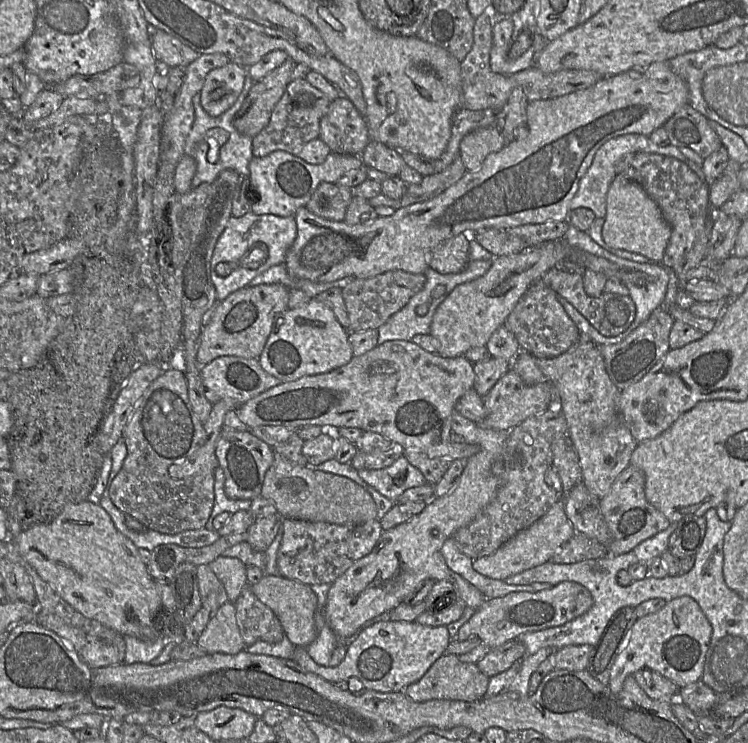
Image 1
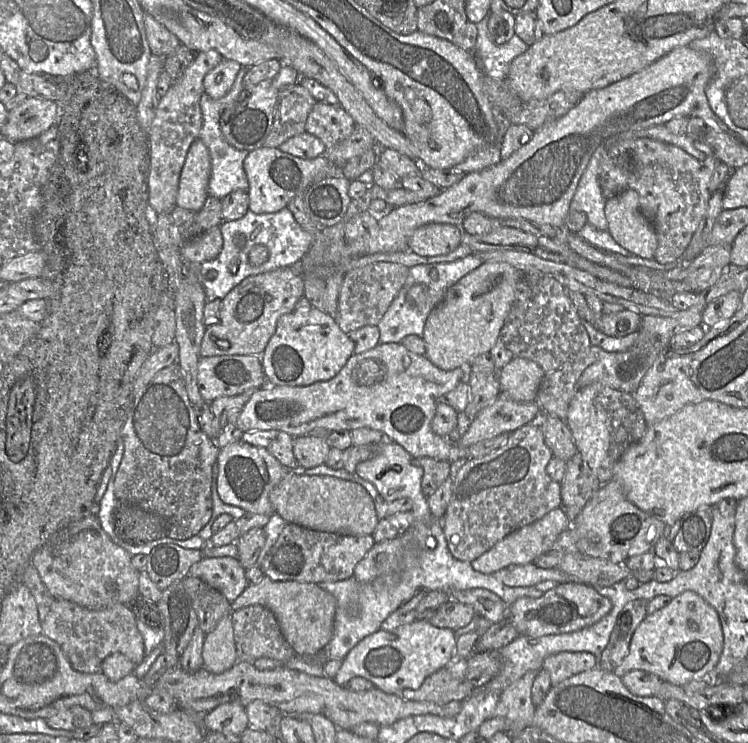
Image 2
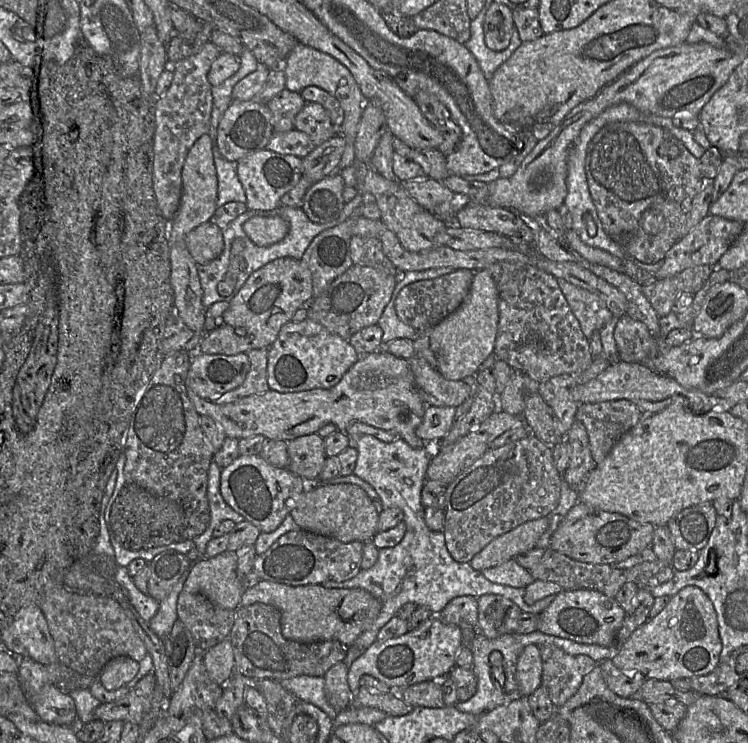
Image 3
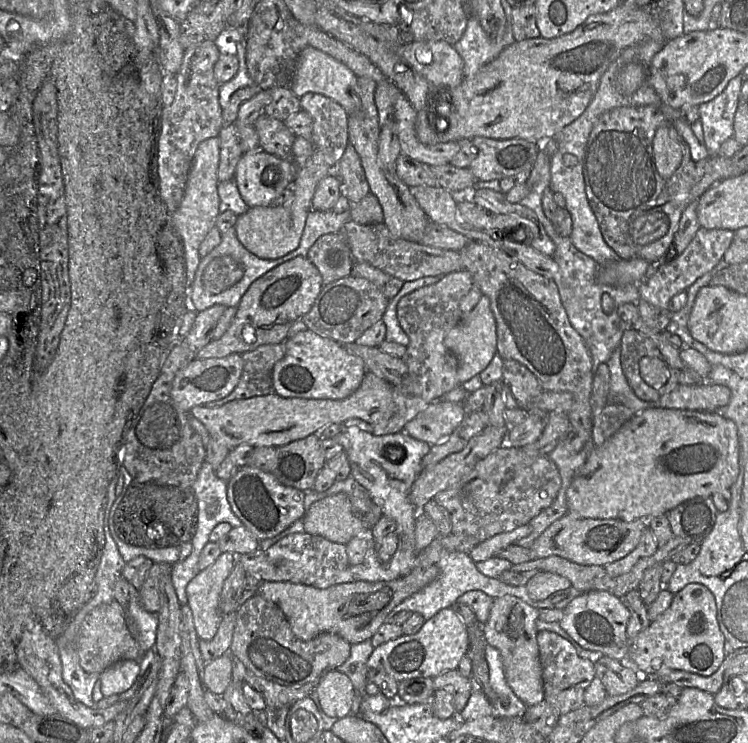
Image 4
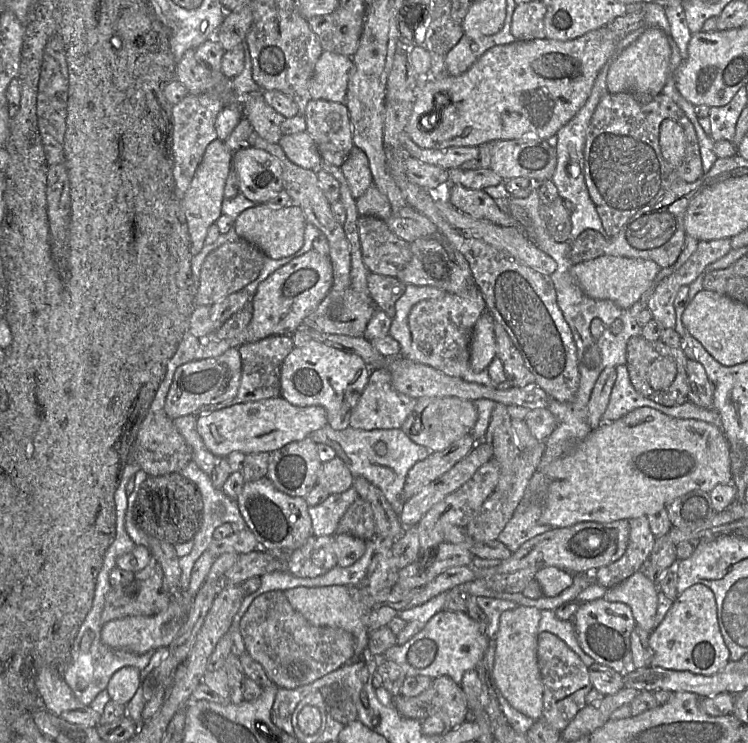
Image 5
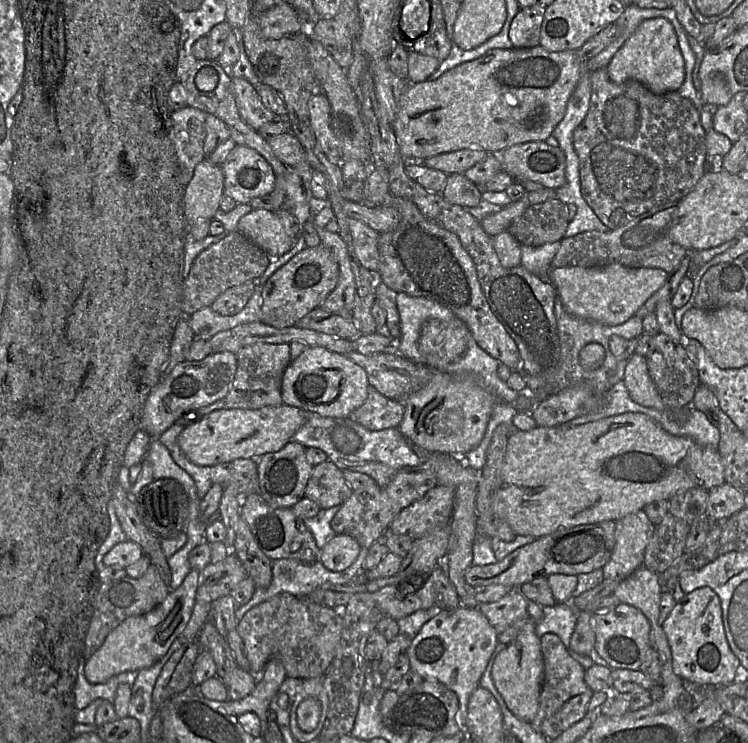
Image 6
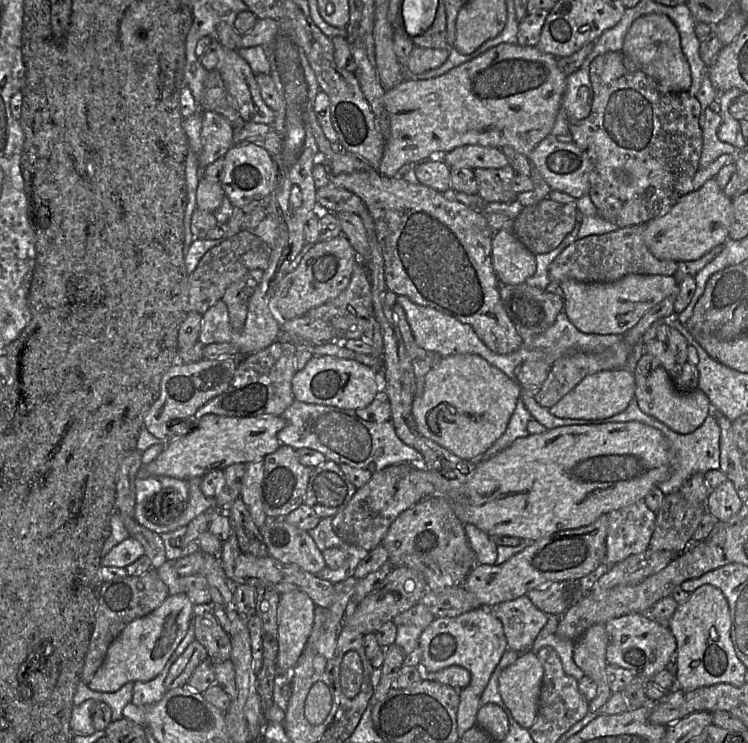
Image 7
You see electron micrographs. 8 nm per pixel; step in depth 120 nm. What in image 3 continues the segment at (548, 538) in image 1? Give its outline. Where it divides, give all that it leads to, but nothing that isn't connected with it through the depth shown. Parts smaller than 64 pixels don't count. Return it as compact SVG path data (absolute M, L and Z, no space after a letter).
M547 517L527 521L493 539L469 563L473 569L482 571L515 559L519 554L535 548L548 527Z

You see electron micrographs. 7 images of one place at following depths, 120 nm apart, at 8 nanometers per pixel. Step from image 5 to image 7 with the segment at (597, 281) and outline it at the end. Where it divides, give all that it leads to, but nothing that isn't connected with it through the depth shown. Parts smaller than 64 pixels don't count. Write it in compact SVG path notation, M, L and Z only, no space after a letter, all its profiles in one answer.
M627 274L605 283L566 280L559 284L559 292L563 297L563 312L581 332L623 334L652 307L669 296L679 282L673 275Z

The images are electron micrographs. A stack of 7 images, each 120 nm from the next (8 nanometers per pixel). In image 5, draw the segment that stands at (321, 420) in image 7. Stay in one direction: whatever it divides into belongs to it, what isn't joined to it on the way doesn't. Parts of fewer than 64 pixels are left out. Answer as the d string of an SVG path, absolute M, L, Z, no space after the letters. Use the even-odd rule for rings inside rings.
M327 423L311 432L309 437L316 444L323 443L332 447L354 477L363 476L377 486L398 515L403 506L402 490L408 471L431 453L424 446L413 442L401 428L362 430L348 426L343 430L335 430ZM377 442L385 443L385 455L375 453L374 445Z

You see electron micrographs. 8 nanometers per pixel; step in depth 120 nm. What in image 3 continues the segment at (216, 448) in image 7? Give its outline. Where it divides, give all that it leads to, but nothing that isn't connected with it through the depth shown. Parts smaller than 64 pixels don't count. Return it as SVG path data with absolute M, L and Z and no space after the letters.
M384 348L360 355L331 388L297 392L279 392L270 388L226 404L203 399L192 390L187 390L187 395L199 415L212 417L227 437L241 439L263 435L268 440L288 441L316 433L327 424L334 424L337 430L345 431L349 424L360 421L394 433L413 448L427 444L415 432L423 419L426 404L416 391L409 362Z

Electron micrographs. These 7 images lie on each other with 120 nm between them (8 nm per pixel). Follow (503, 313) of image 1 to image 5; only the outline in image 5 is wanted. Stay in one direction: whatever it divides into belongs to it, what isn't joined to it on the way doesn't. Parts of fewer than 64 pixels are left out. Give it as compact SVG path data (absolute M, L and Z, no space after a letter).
M488 311L483 312L475 323L470 343L470 368L480 372L496 357L494 319Z

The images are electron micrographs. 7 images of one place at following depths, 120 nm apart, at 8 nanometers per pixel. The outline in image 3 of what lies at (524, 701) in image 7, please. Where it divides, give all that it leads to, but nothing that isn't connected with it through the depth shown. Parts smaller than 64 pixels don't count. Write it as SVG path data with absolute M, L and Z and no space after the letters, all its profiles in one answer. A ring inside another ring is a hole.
M484 594L477 598L478 631L494 639L516 631L516 623L522 611L510 599L496 594ZM535 644L527 645L517 661L516 681L519 695L527 698L542 682L542 659L539 647Z

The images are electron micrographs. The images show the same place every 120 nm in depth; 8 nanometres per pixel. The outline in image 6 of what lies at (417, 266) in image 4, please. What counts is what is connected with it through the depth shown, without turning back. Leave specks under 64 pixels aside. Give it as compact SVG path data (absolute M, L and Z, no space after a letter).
M349 217L347 224L360 263L368 270L378 274L380 265L378 240L380 233L354 218Z

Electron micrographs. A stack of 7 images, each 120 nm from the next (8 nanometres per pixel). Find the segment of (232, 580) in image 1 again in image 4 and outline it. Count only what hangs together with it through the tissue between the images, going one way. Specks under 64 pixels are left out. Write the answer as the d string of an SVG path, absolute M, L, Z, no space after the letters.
M223 552L212 565L198 572L186 587L187 605L202 640L211 640L217 633L224 616L219 609L220 594L237 560L235 554Z

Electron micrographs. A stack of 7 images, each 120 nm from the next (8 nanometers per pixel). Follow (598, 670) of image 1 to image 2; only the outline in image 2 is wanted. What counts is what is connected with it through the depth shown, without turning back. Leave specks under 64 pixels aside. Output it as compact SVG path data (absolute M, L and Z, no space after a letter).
M638 599L628 602L620 611L611 632L609 642L600 657L597 666L613 672L626 656L631 638L638 625L647 616L647 600Z

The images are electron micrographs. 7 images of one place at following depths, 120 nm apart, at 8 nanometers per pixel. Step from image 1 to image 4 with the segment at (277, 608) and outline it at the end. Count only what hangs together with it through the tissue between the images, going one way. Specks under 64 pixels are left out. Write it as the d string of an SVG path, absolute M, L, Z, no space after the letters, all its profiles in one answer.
M433 565L423 570L413 568L406 576L390 581L357 581L325 589L287 581L262 581L257 587L257 595L280 607L299 639L308 641L321 633L331 632L352 645L371 639L398 604L430 584L438 575L439 567Z

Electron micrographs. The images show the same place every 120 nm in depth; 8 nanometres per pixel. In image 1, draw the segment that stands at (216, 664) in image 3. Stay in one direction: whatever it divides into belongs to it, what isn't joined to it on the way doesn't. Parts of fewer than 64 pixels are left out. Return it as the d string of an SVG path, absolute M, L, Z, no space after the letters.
M228 601L218 609L196 643L207 654L234 655L246 648L237 624L233 602Z

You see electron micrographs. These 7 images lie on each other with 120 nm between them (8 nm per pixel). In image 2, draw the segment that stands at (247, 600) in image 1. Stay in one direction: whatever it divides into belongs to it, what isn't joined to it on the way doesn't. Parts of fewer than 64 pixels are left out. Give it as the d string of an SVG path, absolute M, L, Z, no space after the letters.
M250 605L231 613L237 660L254 664L258 658L282 662L300 656L284 638L277 619L271 610L261 605Z

